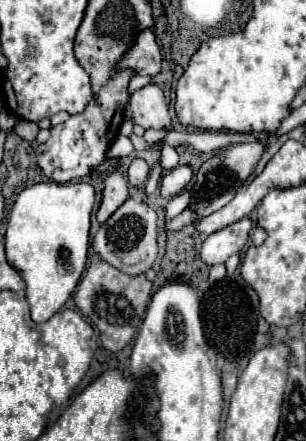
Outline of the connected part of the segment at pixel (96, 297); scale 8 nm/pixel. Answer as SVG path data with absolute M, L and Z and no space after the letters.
M100 259L98 263L92 263L84 271L78 289L74 293L74 301L76 307L90 319L90 323L98 327L102 345L108 351L122 351L130 343L132 335L136 335L146 305L150 301L150 295L152 295L152 283L146 279L146 275L132 277L120 273L116 267Z

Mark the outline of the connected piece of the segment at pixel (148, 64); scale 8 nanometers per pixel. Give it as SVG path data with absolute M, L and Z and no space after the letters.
M150 29L142 31L134 43L134 47L124 55L120 67L132 67L138 75L158 75L162 65L160 47Z

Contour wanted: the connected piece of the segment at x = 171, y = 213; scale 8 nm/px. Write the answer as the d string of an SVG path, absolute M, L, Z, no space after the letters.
M187 189L170 198L166 205L165 219L172 219L179 215L189 204L191 192Z

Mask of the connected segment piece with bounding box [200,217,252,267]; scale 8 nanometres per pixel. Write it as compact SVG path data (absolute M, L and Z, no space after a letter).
M244 217L212 235L208 235L202 243L202 251L200 257L206 265L218 265L224 263L232 253L238 253L248 237L250 237L250 229L252 229L252 219Z

